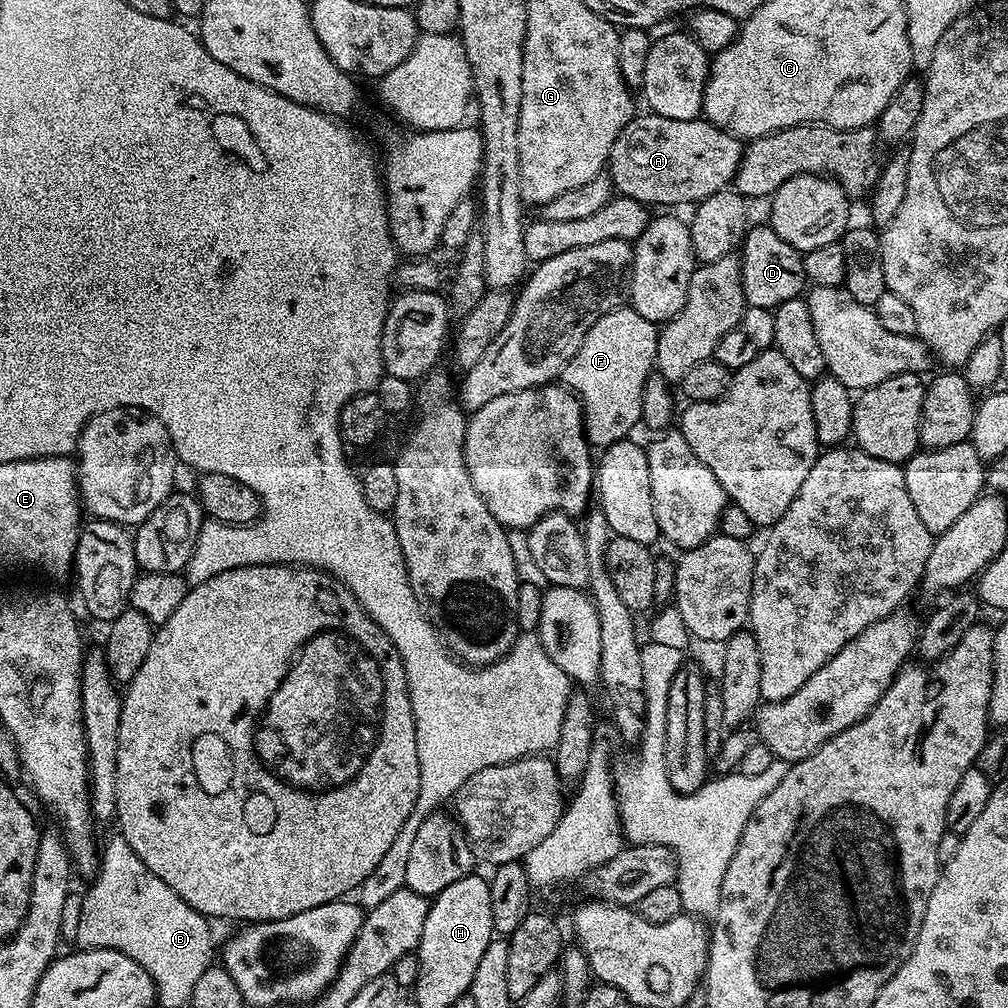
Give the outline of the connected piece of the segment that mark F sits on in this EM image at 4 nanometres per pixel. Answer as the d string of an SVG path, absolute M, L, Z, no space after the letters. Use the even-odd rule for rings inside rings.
M631 306L616 308L610 314L602 314L590 330L586 330L586 338L582 338L582 346L566 362L560 371L559 379L565 388L576 395L584 410L584 433L588 436L589 445L603 450L614 442L631 437L632 427L641 423L642 394L646 386L646 378L653 375L656 366L656 347L660 341L657 325L652 324L642 314L635 312Z

